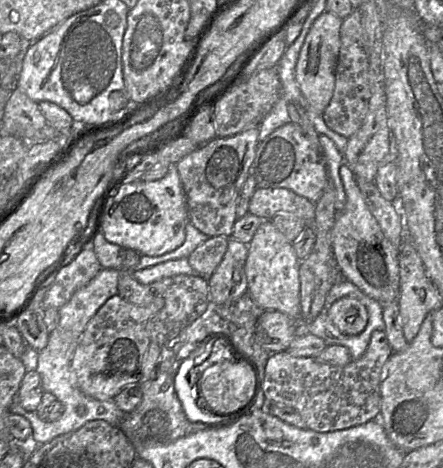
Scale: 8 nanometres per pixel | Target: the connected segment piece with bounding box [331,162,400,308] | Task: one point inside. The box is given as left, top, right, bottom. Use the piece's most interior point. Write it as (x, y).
(365, 257)

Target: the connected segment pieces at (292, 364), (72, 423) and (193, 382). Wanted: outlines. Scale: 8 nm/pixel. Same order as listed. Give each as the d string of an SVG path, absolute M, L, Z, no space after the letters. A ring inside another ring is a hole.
M375 330L365 353L345 366L320 363L313 357L295 357L287 351L270 354L262 384L265 399L294 408L304 420L305 429L316 432L343 430L379 419L381 374L392 353L385 331Z
M102 268L89 283L78 289L71 299L58 309L59 323L57 328L50 333L47 346L37 352L26 345L26 349L20 358L26 371L37 370L42 379L44 392L52 393L56 400L64 405L64 412L59 419L53 422L44 421L37 416L36 412L26 411L20 405L16 395L9 407L9 412L21 415L29 421L32 428L32 439L37 444L47 443L59 435L77 430L89 421L103 420L112 426L119 427L126 415L113 399L100 401L84 394L77 385L77 378L71 367L74 352L88 322L109 298L118 293L118 278L119 270ZM79 405L86 407L84 415L77 413Z
M203 342L188 358L182 360L174 379L176 395L191 422L214 426L222 417L207 405L198 387L198 366L211 361L213 342Z

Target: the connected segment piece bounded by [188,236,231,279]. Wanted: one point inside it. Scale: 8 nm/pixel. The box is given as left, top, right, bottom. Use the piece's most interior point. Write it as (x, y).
(206, 257)

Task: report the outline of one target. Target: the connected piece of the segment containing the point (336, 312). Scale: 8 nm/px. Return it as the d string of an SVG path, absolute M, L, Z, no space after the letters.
M343 297L328 308L328 316L332 323L346 335L358 335L366 327L368 311L357 299Z

